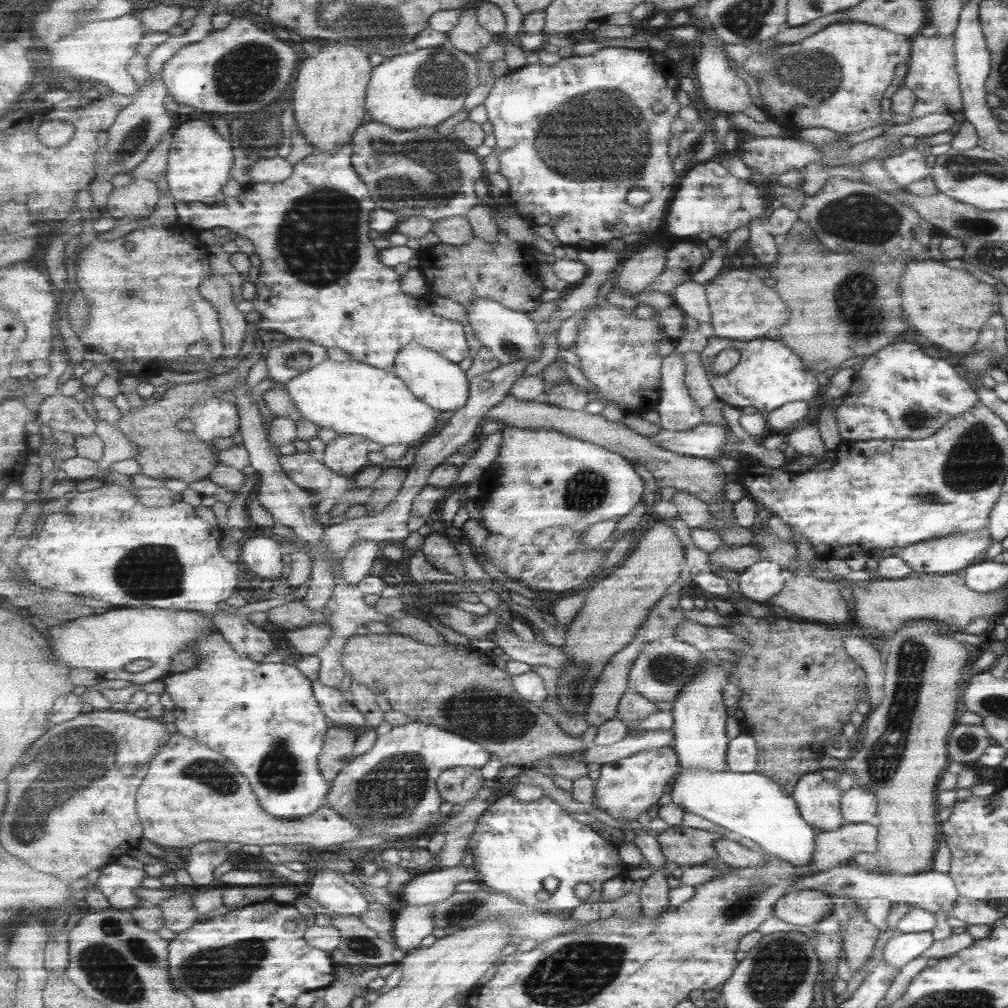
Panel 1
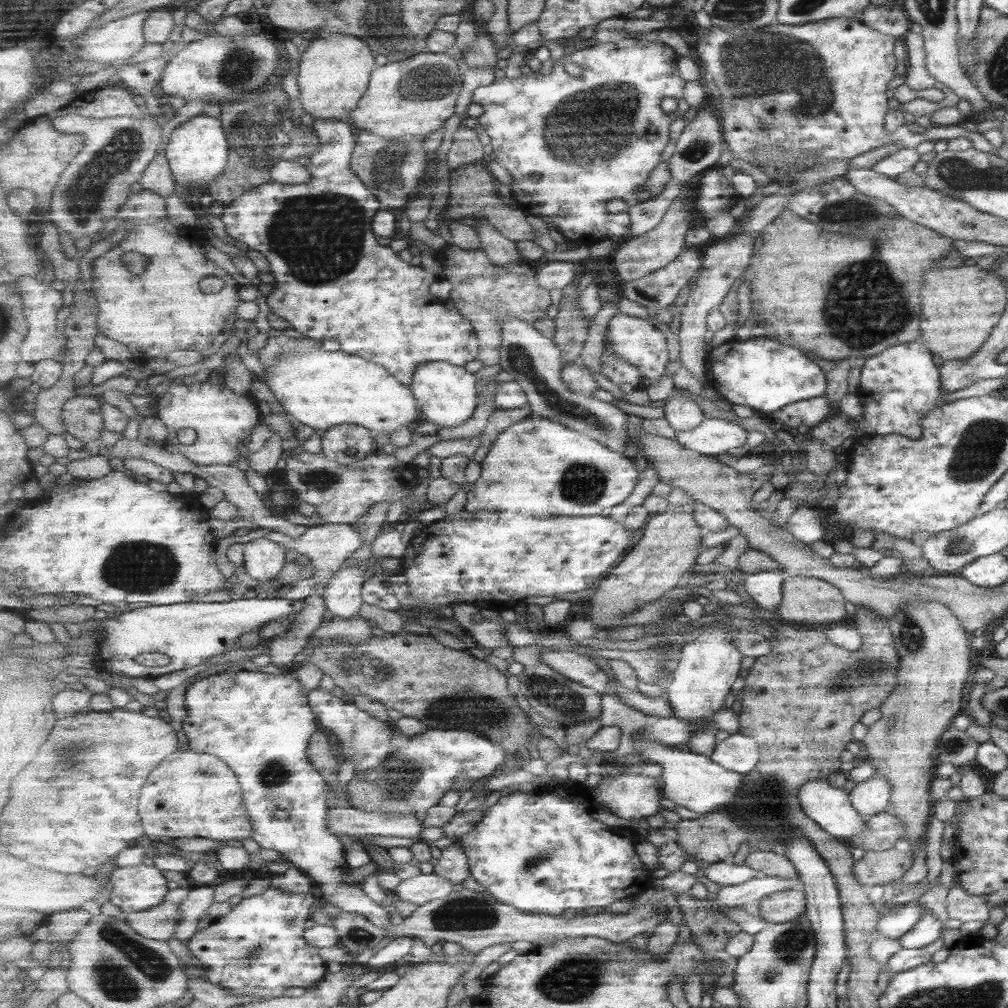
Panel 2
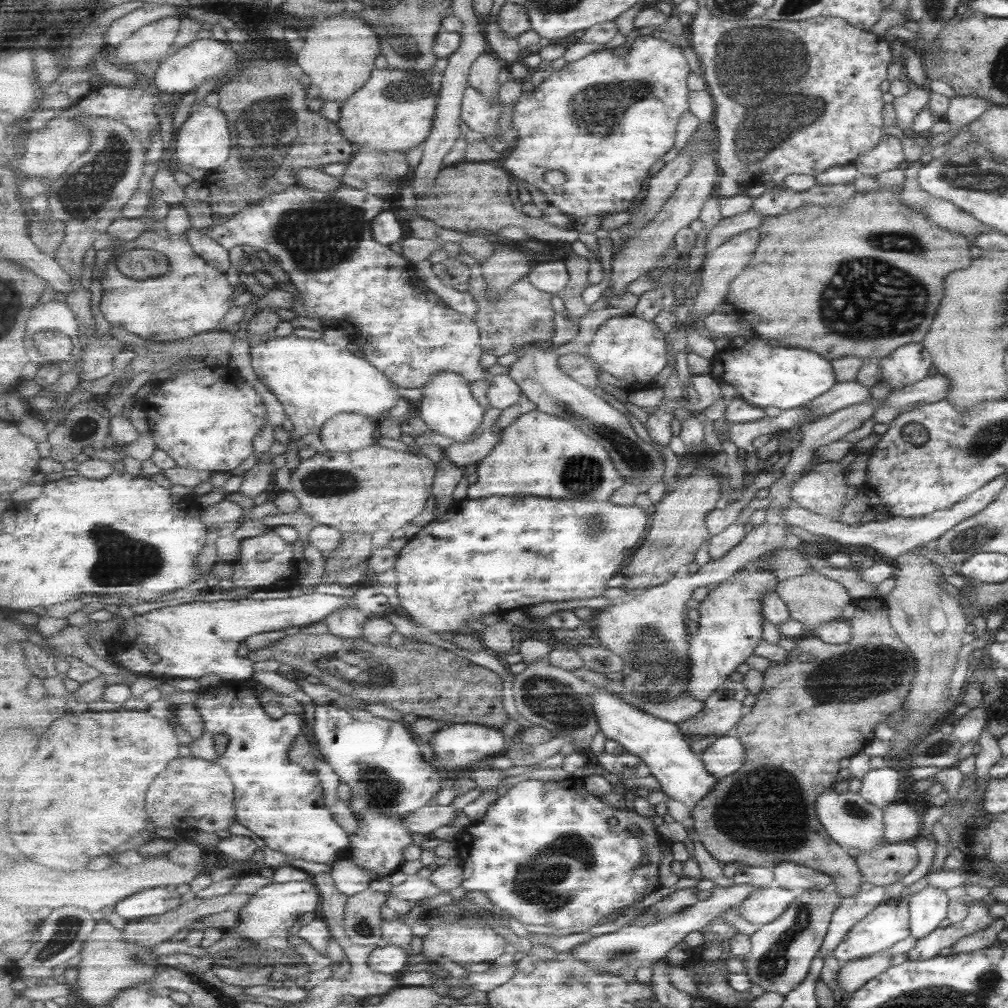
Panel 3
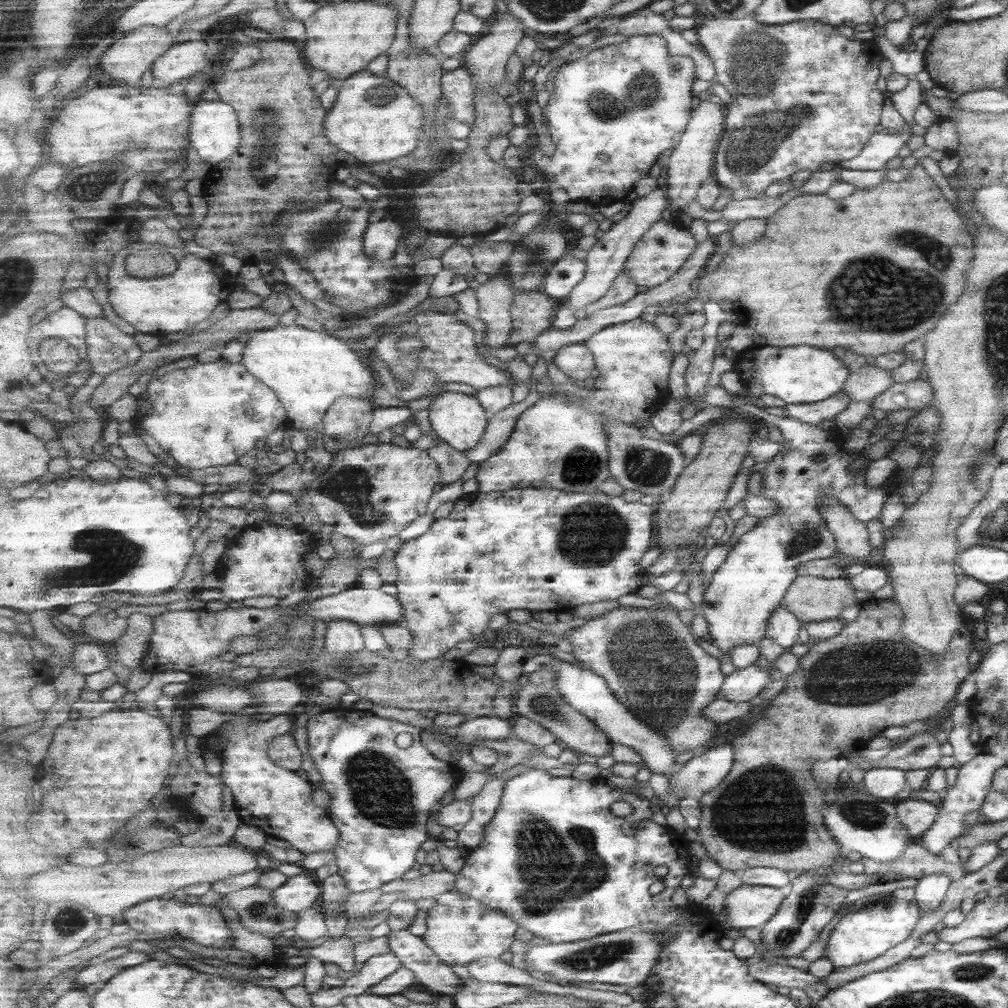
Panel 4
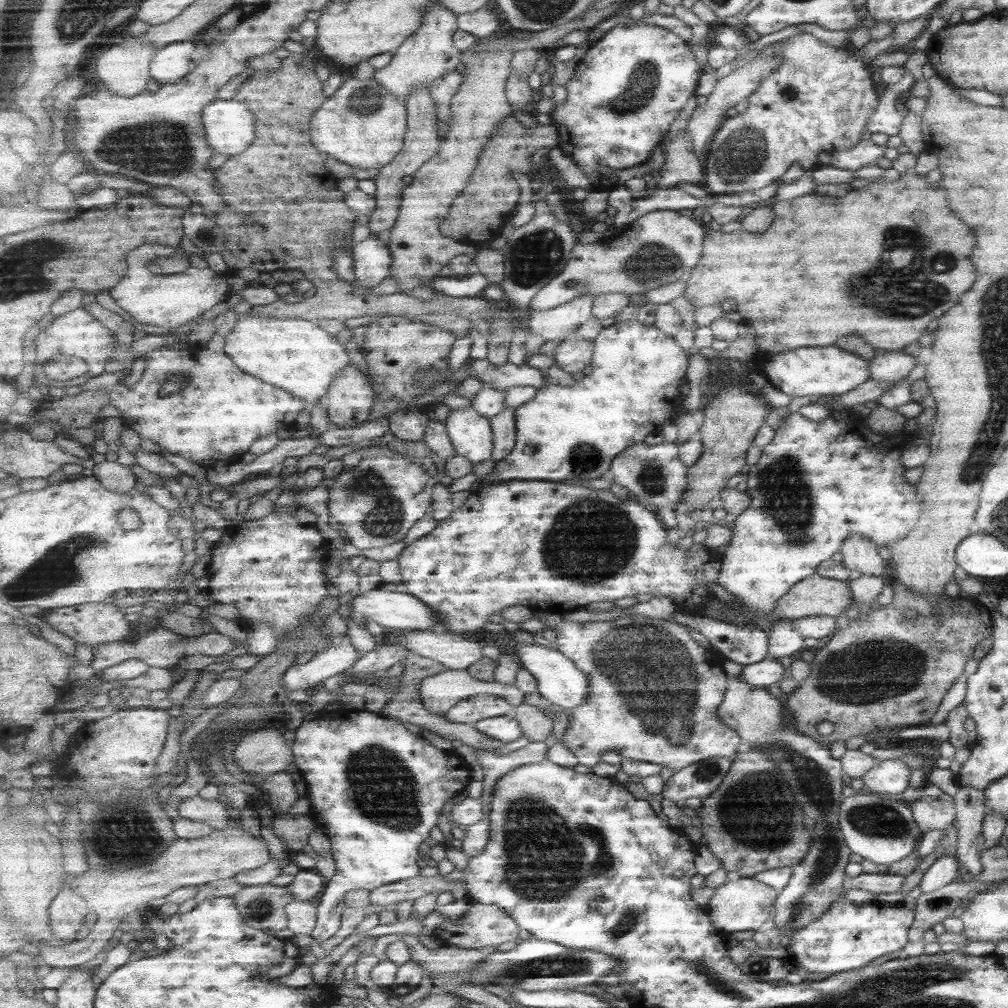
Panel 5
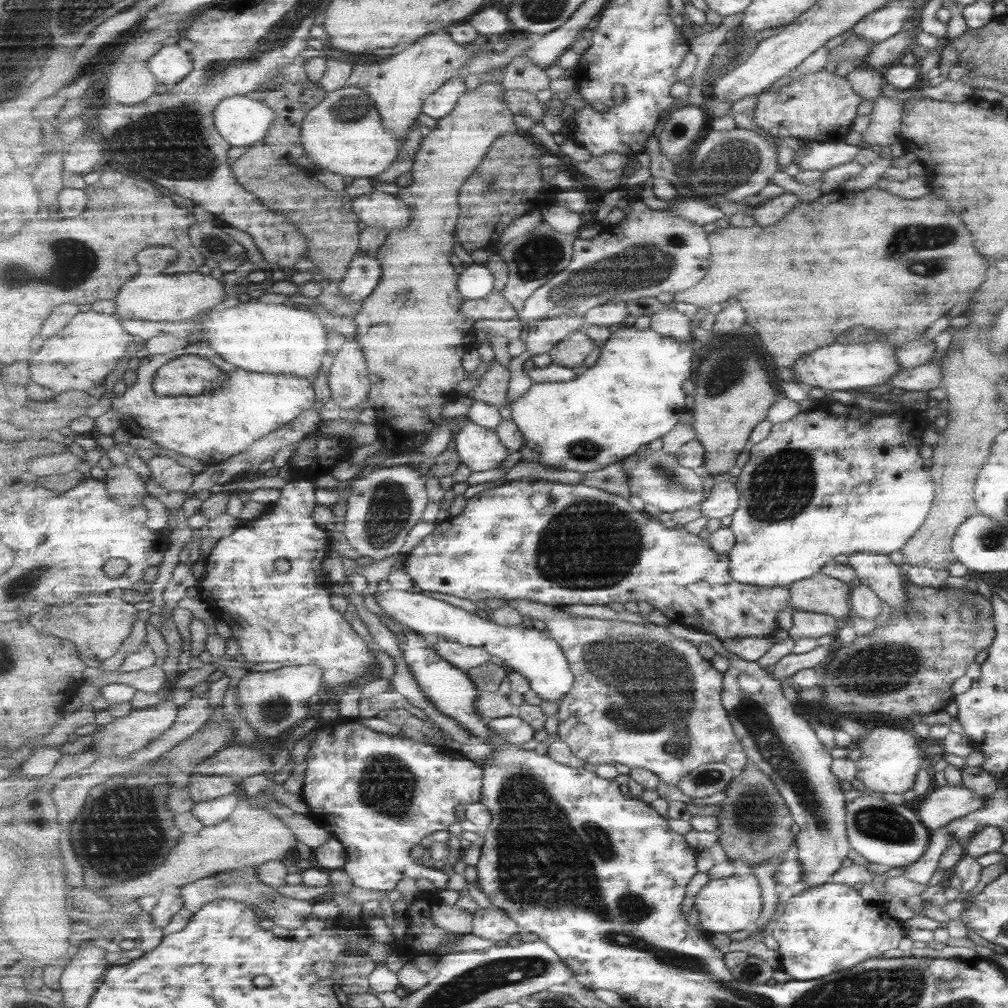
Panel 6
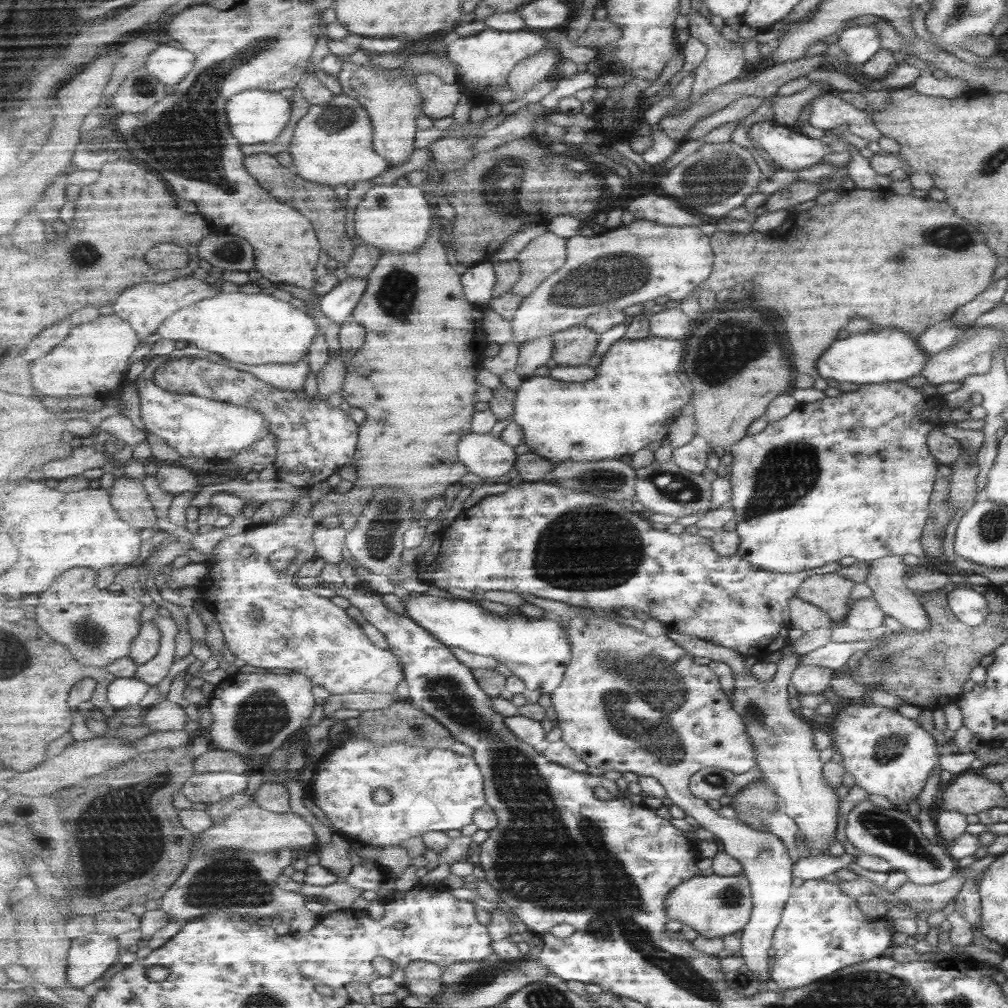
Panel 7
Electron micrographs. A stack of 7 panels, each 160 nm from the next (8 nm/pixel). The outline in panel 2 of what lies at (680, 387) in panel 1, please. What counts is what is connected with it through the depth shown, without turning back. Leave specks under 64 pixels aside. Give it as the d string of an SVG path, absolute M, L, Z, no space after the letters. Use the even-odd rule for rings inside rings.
M672 392L664 405L664 417L678 432L685 432L697 428L705 419L706 414L691 395L679 395Z

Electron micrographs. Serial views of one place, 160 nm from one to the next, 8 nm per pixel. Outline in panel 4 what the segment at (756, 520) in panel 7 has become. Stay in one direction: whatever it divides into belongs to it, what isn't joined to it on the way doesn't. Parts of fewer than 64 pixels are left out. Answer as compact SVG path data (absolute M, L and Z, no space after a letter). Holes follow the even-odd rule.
M764 414L764 420L766 425L776 426L782 436L784 437L785 448L782 448L780 454L777 454L775 458L767 465L761 472L763 482L763 495L767 497L769 500L775 501L777 503L779 512L775 514L775 516L771 516L771 518L763 518L761 519L757 525L739 537L739 540L736 542L736 545L729 552L729 556L727 560L719 566L717 572L708 579L707 590L705 592L705 597L703 603L696 607L695 613L697 615L702 615L706 622L709 624L709 633L707 634L707 638L715 644L718 648L722 650L722 652L730 655L730 648L740 644L757 644L761 642L763 638L766 637L767 627L770 623L770 618L774 615L774 611L778 610L781 605L783 598L787 595L789 588L791 585L795 583L795 579L798 578L800 572L798 568L804 564L804 562L810 562L811 560L819 560L823 558L829 558L831 556L835 556L837 554L837 541L834 538L834 534L830 532L830 528L827 525L827 522L823 516L821 516L821 501L827 497L827 499L837 499L841 505L845 505L845 507L849 508L849 511L855 515L855 517L863 522L865 525L869 524L869 522L873 522L873 520L879 521L881 518L881 512L883 512L883 506L885 506L885 500L887 500L888 493L882 489L871 489L867 486L867 480L865 480L865 474L867 474L867 469L871 462L867 462L867 464L863 464L863 468L857 471L853 471L853 465L855 465L855 461L857 461L857 453L847 453L845 452L845 446L843 446L843 441L845 441L845 437L841 435L840 432L834 432L830 430L823 430L821 426L816 424L807 424L803 421L787 418L787 417L779 417L775 415ZM819 456L823 457L821 462L817 462L815 458L819 458Z

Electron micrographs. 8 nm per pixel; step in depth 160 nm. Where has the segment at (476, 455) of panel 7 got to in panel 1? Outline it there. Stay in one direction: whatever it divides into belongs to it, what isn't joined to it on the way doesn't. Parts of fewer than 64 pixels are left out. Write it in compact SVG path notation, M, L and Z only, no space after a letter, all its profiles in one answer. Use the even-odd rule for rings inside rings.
M417 343L408 344L400 350L397 358L392 372L401 377L408 384L411 392L430 404L438 414L456 413L466 406L470 399L470 378L467 376L467 371L459 368L459 363Z

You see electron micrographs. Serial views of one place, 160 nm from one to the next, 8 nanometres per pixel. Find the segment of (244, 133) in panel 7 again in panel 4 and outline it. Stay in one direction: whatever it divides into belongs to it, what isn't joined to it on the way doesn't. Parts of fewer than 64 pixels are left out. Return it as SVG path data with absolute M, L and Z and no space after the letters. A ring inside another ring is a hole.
M202 101L194 105L190 126L193 158L211 165L229 160L242 146L242 129L237 112L223 101Z

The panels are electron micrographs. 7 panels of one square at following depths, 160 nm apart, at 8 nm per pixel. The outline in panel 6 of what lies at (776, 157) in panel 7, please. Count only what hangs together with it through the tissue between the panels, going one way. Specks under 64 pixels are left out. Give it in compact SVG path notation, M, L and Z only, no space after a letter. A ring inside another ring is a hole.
M844 140L808 143L809 149L796 158L801 171L825 172L853 161L860 145L846 144Z

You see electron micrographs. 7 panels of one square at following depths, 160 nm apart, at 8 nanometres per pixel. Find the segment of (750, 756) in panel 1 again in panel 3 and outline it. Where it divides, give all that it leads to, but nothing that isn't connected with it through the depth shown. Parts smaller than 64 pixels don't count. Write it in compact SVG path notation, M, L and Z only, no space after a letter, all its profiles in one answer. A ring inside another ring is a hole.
M736 733L719 737L703 751L703 762L715 778L735 774L745 764L746 752Z

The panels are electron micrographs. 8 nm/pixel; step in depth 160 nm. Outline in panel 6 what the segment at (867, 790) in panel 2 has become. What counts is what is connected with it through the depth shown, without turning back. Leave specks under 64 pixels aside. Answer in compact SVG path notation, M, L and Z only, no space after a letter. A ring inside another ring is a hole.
M874 723L866 724L867 735L861 737L858 741L854 740L852 747L856 747L862 752L860 758L856 761L858 766L857 779L868 791L876 791L881 794L902 794L905 790L911 790L913 778L921 766L921 760L925 754L921 752L921 746L915 736L909 732L903 732L899 728L891 728L887 724L876 726Z

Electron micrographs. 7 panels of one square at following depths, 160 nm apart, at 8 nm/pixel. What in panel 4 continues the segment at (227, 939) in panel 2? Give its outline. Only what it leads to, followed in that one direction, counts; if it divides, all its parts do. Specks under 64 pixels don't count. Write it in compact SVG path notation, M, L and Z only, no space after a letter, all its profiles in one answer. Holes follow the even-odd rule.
M301 873L273 890L274 901L278 907L298 913L308 909L322 897L322 885L307 874Z

